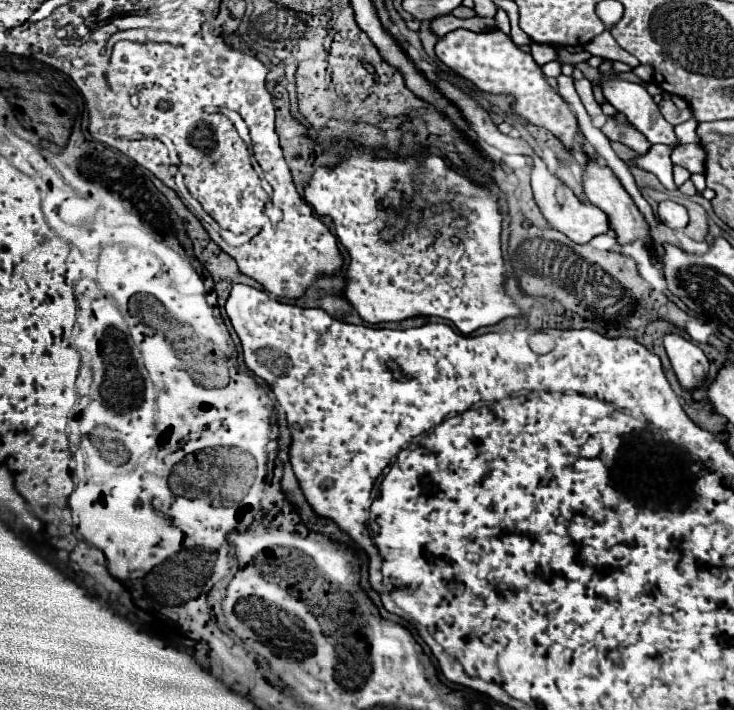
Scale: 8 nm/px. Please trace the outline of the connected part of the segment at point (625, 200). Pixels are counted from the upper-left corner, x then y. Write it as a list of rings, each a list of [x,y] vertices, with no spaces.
[[[589,159],[589,165],[585,169],[585,185],[583,187],[585,187],[587,201],[597,205],[603,213],[607,213],[609,229],[615,233],[615,241],[619,245],[627,245],[627,243],[633,243],[633,241],[643,241],[643,245],[653,253],[653,239],[649,235],[649,225],[647,225],[645,217],[639,213],[639,209],[635,207],[629,193],[619,183],[619,179],[613,175],[611,169],[601,167],[595,159]]]

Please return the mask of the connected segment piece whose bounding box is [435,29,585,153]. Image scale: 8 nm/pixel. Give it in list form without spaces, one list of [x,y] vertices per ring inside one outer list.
[[[455,29],[437,41],[435,55],[439,57],[441,63],[445,63],[463,79],[471,81],[477,89],[493,95],[513,97],[511,111],[521,115],[529,123],[551,131],[565,145],[565,149],[585,153],[583,145],[577,141],[579,125],[569,105],[565,105],[565,101],[561,101],[561,95],[555,89],[551,89],[541,65],[535,63],[533,55],[521,51],[503,31],[491,29],[475,33],[469,29]]]

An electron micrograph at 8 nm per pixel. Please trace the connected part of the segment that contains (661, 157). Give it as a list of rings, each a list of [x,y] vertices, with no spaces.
[[[651,145],[651,149],[645,155],[637,155],[633,159],[633,165],[635,167],[641,167],[645,171],[651,171],[665,185],[665,189],[673,191],[673,189],[677,189],[677,185],[673,181],[673,163],[669,159],[673,149],[675,149],[673,145]]]

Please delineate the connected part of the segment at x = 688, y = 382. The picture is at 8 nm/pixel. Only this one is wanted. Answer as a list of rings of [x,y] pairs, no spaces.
[[[665,335],[665,351],[671,359],[673,371],[685,391],[695,391],[705,383],[709,371],[709,359],[693,341],[685,339],[683,335]]]

